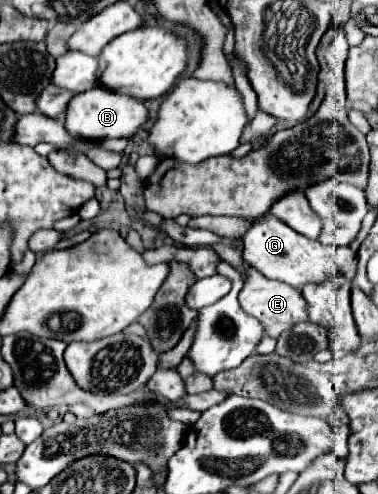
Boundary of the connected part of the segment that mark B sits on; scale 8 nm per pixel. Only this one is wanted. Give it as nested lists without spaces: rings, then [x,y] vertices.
[[[95,86],[87,92],[75,94],[65,112],[65,130],[73,138],[81,140],[103,140],[103,138],[129,138],[147,122],[147,106],[143,100],[129,98],[107,88]]]

